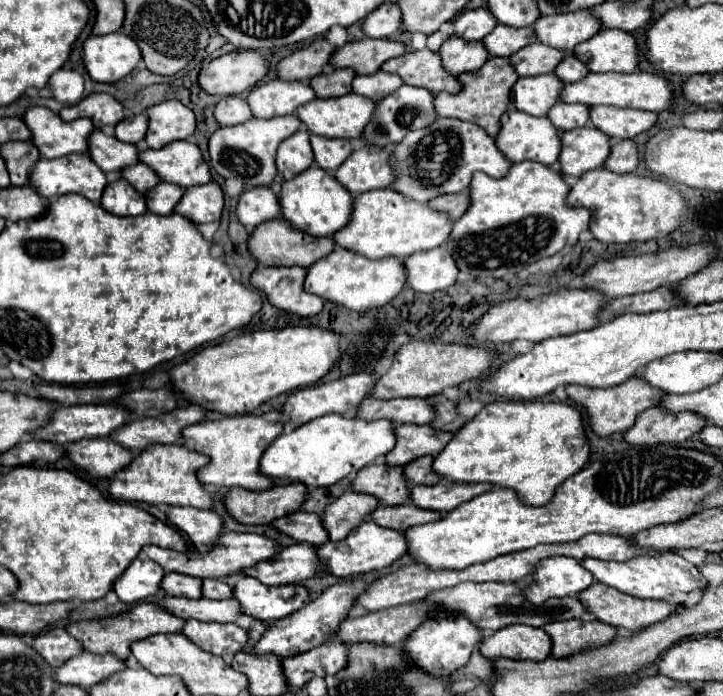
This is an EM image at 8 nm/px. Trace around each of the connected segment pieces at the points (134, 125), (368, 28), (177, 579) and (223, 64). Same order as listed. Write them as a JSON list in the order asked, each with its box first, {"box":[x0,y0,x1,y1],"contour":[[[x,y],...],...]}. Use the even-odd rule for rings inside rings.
[{"box":[115,111,147,145],"contour":[[[126,111],[125,119],[115,127],[115,137],[123,143],[137,145],[145,137],[145,131],[147,131],[147,115],[144,113],[135,115]]]},{"box":[361,1,401,39],"contour":[[[389,1],[383,3],[373,13],[369,13],[369,17],[365,17],[365,21],[361,21],[361,29],[363,29],[365,37],[371,37],[371,39],[385,39],[385,37],[393,35],[395,31],[401,29],[399,7]]]},{"box":[161,573,201,599],"contour":[[[167,573],[163,577],[161,587],[165,589],[169,597],[189,597],[189,599],[201,597],[201,579],[197,577],[189,577],[181,573]]]},{"box":[197,51,267,95],"contour":[[[233,51],[213,59],[199,71],[197,83],[209,95],[239,95],[255,87],[267,73],[267,61],[255,51]]]}]

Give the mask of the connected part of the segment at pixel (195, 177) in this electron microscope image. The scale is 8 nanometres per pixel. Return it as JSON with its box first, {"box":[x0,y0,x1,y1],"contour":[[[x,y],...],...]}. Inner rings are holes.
{"box":[139,141,211,189],"contour":[[[173,141],[163,149],[145,149],[139,161],[149,165],[161,181],[181,185],[183,189],[211,181],[207,163],[193,141]]]}

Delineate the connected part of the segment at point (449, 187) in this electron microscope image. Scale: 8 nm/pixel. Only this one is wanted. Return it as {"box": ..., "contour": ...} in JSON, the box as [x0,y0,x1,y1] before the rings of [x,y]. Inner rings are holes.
{"box":[389,119,511,203],"contour":[[[437,119],[425,129],[409,131],[391,151],[389,165],[393,173],[397,173],[391,189],[419,203],[427,203],[433,197],[447,193],[463,193],[475,171],[499,179],[511,167],[511,163],[497,151],[493,137],[489,137],[479,125],[459,119]]]}

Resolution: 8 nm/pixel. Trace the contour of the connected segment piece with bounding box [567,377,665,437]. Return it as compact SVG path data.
M631 377L629 381L609 387L609 389L585 389L583 385L569 385L567 393L575 403L579 403L587 409L587 413L591 417L591 427L601 437L627 431L629 427L633 427L639 413L643 413L649 407L655 407L657 401L661 401L661 397L665 397L665 393L661 393L661 389L653 389L653 385L645 385L645 381L637 381L637 377Z

